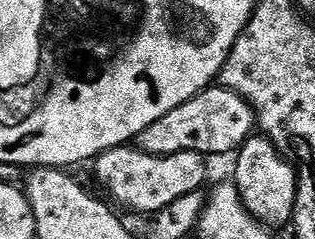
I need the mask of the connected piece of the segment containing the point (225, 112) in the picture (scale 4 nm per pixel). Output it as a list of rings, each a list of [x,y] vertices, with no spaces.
[[[211,88],[180,104],[180,108],[168,112],[168,116],[156,120],[156,124],[149,126],[136,142],[145,154],[192,152],[203,156],[233,155],[242,149],[255,130],[254,110],[245,98],[241,98],[234,90]]]

